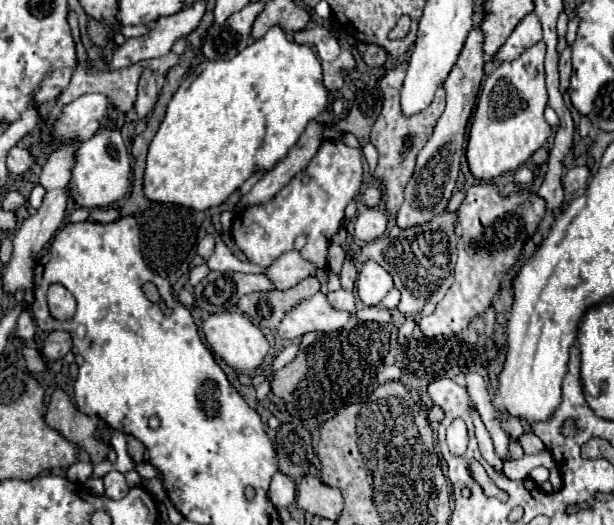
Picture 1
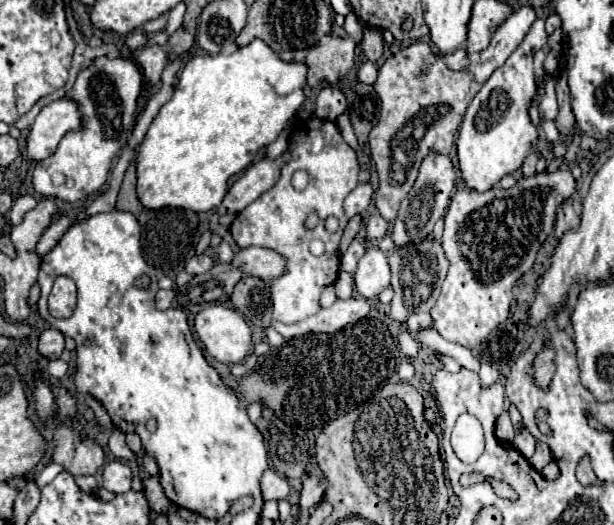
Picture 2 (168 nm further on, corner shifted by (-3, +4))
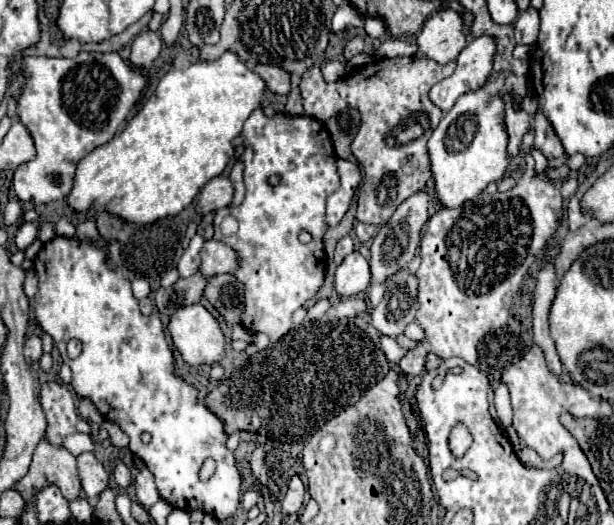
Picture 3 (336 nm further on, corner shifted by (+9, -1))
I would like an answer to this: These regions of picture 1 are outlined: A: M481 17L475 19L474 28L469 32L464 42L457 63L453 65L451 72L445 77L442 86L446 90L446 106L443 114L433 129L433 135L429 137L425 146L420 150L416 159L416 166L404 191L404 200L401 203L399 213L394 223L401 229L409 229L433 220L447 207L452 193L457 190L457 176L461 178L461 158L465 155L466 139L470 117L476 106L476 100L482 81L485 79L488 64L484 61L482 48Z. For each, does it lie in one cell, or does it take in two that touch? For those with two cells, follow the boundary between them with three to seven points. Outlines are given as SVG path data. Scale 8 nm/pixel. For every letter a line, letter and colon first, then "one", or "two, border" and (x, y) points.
A: one

